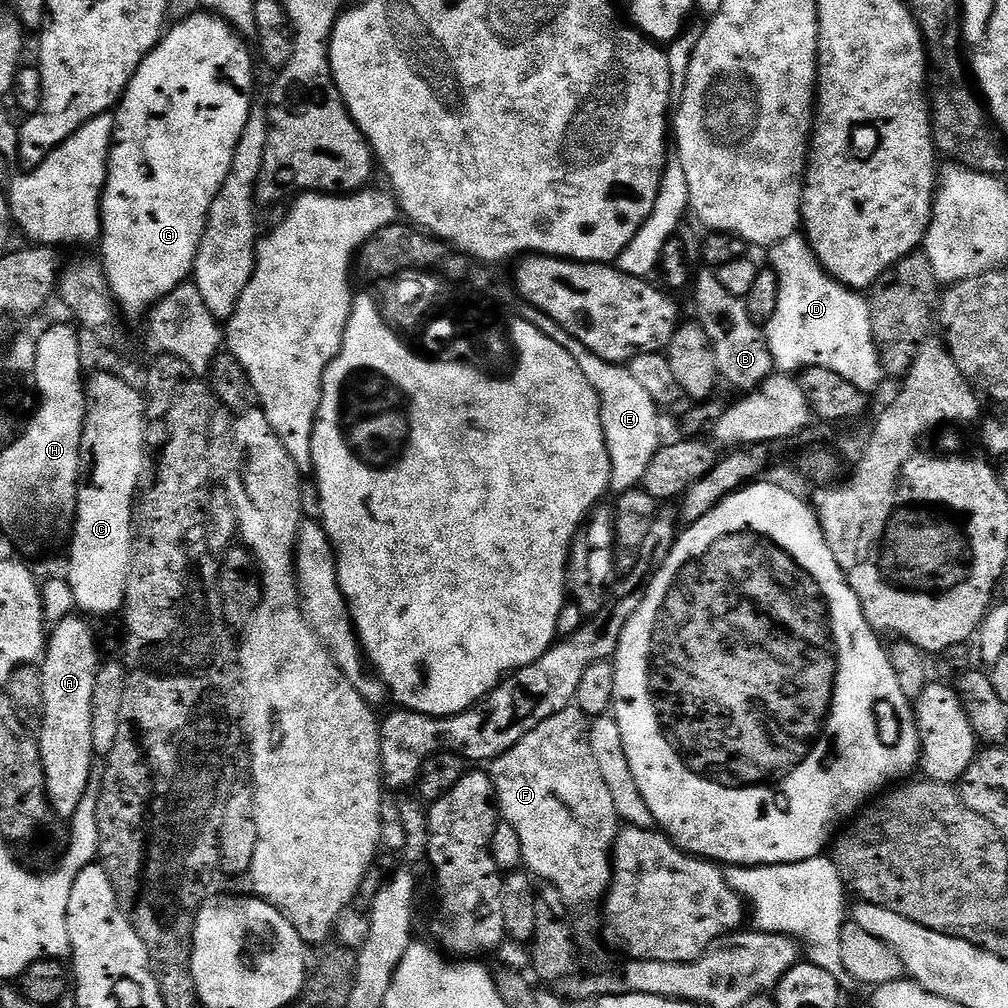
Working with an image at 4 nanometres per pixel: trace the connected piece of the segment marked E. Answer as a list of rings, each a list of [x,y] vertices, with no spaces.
[[[525,307],[522,318],[528,324],[533,324],[542,334],[554,338],[558,346],[565,348],[572,355],[574,362],[586,374],[586,378],[594,386],[594,390],[600,399],[600,413],[602,414],[602,430],[606,434],[606,446],[610,454],[610,466],[612,467],[612,482],[610,485],[613,493],[629,492],[639,485],[640,479],[646,474],[646,466],[650,466],[650,458],[660,449],[662,437],[660,437],[660,416],[658,405],[652,401],[650,394],[646,394],[645,388],[638,383],[638,378],[627,367],[611,364],[598,354],[586,350],[578,338],[566,334],[558,322],[554,322],[542,310]]]

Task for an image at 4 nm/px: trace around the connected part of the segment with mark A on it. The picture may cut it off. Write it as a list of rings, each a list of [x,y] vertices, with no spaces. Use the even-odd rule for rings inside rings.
[[[76,616],[66,617],[56,629],[51,629],[40,668],[44,711],[40,716],[38,743],[48,801],[61,818],[71,818],[78,810],[86,794],[94,767],[92,760],[96,756],[91,737],[94,729],[92,703],[102,657],[96,649],[96,636],[88,625],[91,623]]]

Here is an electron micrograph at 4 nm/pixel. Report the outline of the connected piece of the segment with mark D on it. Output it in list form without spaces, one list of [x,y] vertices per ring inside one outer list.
[[[799,231],[790,234],[790,238],[782,238],[782,242],[771,245],[767,252],[767,263],[778,274],[780,283],[778,310],[774,310],[774,318],[770,318],[766,325],[768,345],[775,367],[784,374],[796,374],[810,367],[825,367],[852,382],[858,390],[872,394],[872,391],[886,380],[886,373],[874,342],[869,301],[865,297],[863,300],[860,297],[863,295],[857,289],[839,284],[822,267],[814,250],[808,244],[808,237]]]

